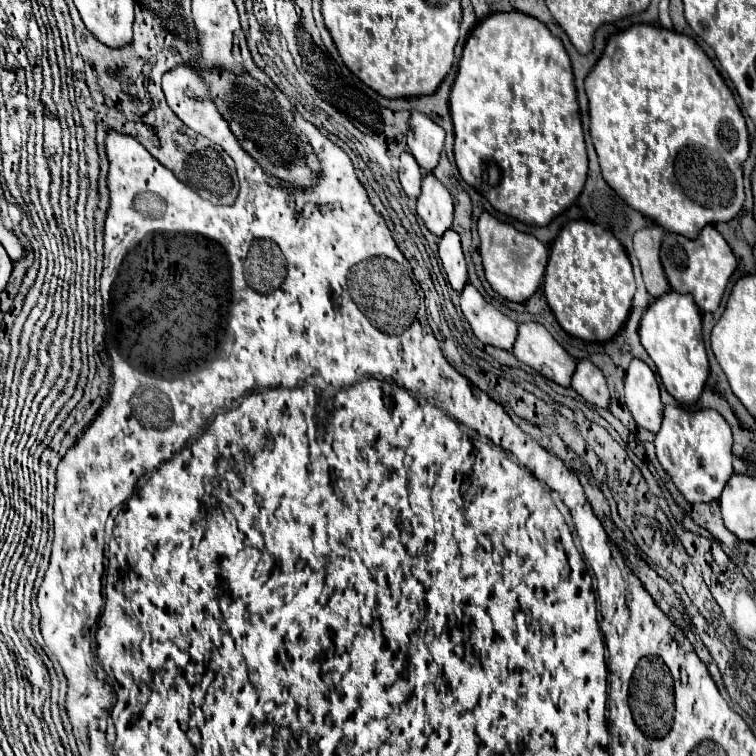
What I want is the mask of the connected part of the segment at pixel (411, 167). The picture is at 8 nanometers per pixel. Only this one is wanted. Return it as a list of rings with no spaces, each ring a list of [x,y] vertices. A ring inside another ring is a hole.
[[[403,152],[399,156],[399,182],[405,190],[405,194],[413,200],[421,194],[421,178],[423,178],[423,174],[421,174],[421,168],[415,162],[413,154]]]

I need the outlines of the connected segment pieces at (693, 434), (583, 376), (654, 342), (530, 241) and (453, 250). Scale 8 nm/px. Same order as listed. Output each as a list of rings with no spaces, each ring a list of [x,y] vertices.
[[[665,406],[661,430],[655,434],[657,458],[665,472],[671,476],[677,490],[687,502],[717,500],[727,480],[733,474],[731,466],[731,428],[717,410],[687,412],[681,406]]]
[[[577,360],[575,374],[571,378],[571,388],[577,390],[587,402],[607,408],[609,404],[609,390],[601,370],[589,360]]]
[[[671,290],[659,296],[645,310],[639,326],[639,336],[643,348],[655,362],[667,392],[681,404],[697,402],[709,376],[709,362],[701,334],[701,312],[695,306],[691,294],[679,294]]]
[[[483,212],[477,220],[477,232],[479,232],[479,254],[483,260],[485,278],[491,284],[491,288],[505,300],[511,302],[525,302],[531,298],[537,288],[541,286],[545,266],[547,266],[547,246],[539,242],[533,234],[525,234],[515,230],[511,224],[499,222],[489,212]]]
[[[447,230],[447,234],[443,234],[443,238],[439,240],[439,258],[447,272],[449,284],[459,292],[467,282],[467,262],[461,252],[459,234],[455,230]]]

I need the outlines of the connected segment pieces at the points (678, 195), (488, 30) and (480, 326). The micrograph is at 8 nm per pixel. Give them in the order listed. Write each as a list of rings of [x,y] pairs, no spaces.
[[[633,24],[621,32],[615,32],[607,38],[607,44],[603,48],[601,58],[597,60],[597,64],[593,66],[591,74],[585,80],[585,92],[589,98],[589,116],[591,116],[591,140],[595,146],[595,152],[599,156],[599,166],[601,166],[601,174],[605,178],[605,182],[609,186],[613,186],[613,190],[633,208],[639,210],[643,216],[651,218],[655,224],[663,226],[669,232],[681,234],[685,238],[695,240],[699,236],[699,232],[703,230],[703,226],[707,224],[717,224],[717,222],[729,222],[743,206],[745,200],[745,192],[743,192],[743,162],[749,154],[749,136],[747,136],[747,126],[745,126],[745,118],[729,90],[729,86],[725,84],[725,80],[721,78],[721,74],[717,72],[717,68],[713,66],[713,62],[707,58],[707,54],[701,50],[701,46],[685,36],[685,34],[677,34],[675,30],[667,30],[661,26],[651,26],[651,24]]]
[[[497,12],[491,14],[483,20],[477,22],[477,26],[469,32],[469,38],[463,48],[463,56],[459,62],[457,78],[451,88],[449,96],[449,108],[451,108],[451,118],[455,126],[455,162],[457,168],[463,176],[463,180],[473,186],[483,198],[489,200],[489,204],[501,212],[507,214],[519,222],[531,224],[531,226],[547,226],[555,216],[559,216],[563,210],[567,210],[583,190],[585,178],[587,178],[587,152],[585,152],[585,140],[583,140],[583,130],[581,130],[581,118],[579,118],[579,104],[577,104],[577,94],[575,94],[575,84],[573,84],[573,70],[569,56],[565,52],[565,46],[555,38],[543,22],[537,18],[531,18],[521,12]]]
[[[469,282],[459,292],[459,300],[461,300],[463,316],[469,322],[479,342],[491,344],[495,348],[511,350],[517,336],[517,324],[511,318],[507,318],[503,312],[491,306]]]

